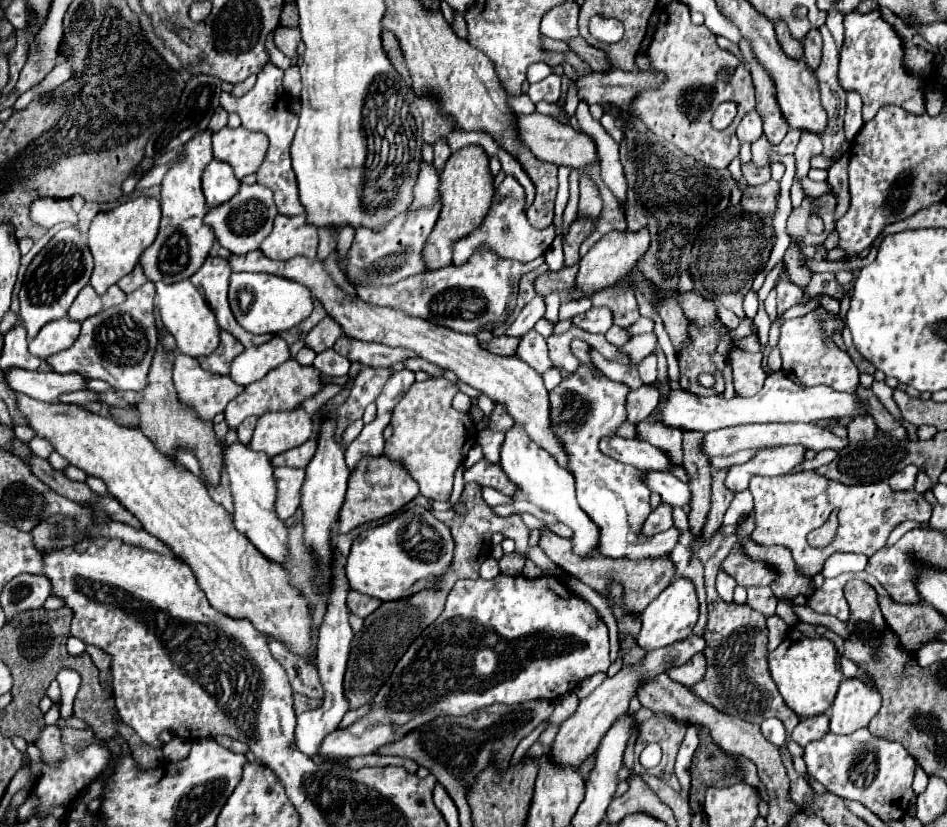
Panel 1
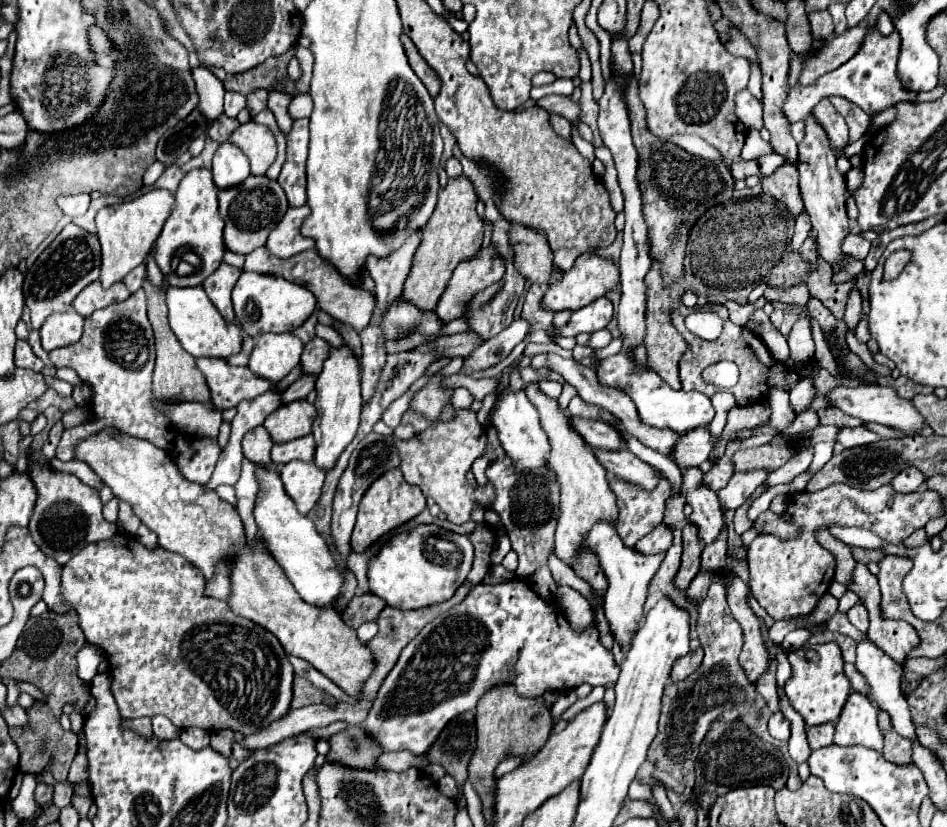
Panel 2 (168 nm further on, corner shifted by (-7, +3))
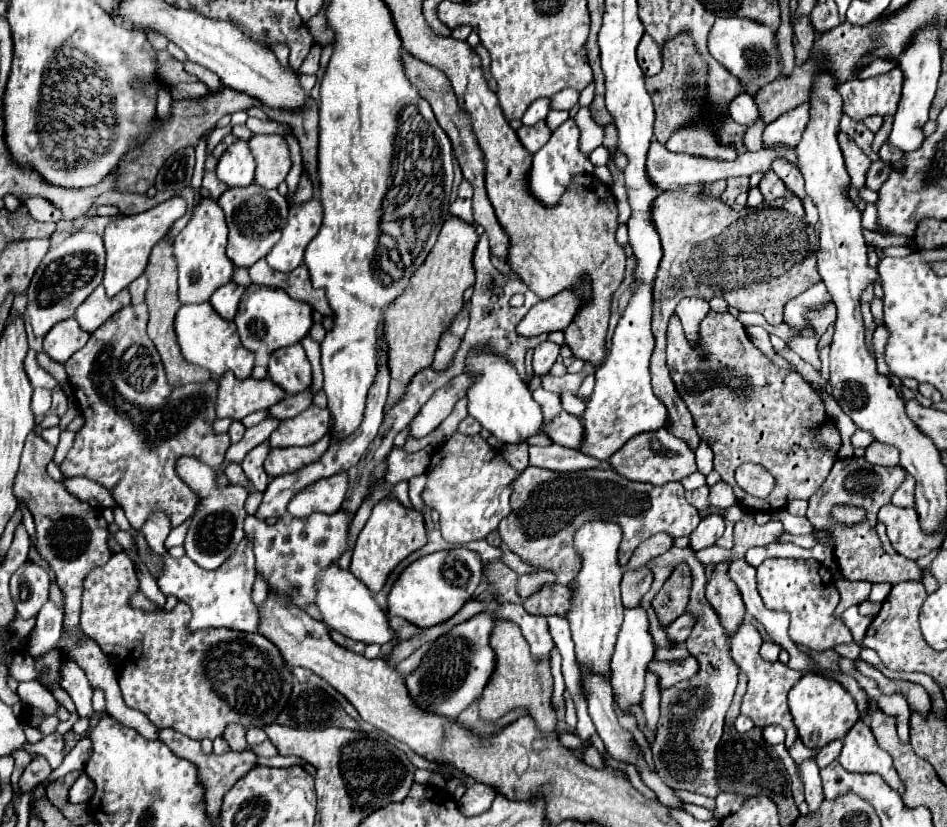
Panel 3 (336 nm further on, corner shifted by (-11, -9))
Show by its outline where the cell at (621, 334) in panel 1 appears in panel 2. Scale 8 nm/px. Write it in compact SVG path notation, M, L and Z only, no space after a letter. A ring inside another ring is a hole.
M600 329L596 333L592 333L592 339L590 339L590 347L594 349L604 349L606 345L610 345L612 341L612 333L608 329Z

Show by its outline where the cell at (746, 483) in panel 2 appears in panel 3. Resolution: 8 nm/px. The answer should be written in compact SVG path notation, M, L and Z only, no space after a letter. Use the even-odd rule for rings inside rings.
M712 513L710 517L702 519L700 525L688 535L690 539L690 549L700 551L704 547L710 547L716 543L716 539L724 533L724 519L716 513Z

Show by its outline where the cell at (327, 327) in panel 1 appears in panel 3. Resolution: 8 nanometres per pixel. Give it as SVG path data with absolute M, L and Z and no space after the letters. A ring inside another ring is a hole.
M306 389L300 395L286 395L284 401L272 405L272 409L268 409L268 417L276 417L278 421L284 421L302 413L310 405L312 405L312 393L310 389Z

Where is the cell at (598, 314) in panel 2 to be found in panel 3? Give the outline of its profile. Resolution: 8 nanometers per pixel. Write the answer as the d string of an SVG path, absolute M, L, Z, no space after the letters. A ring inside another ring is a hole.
M550 341L540 343L534 349L534 361L532 361L534 375L546 375L550 371L550 367L554 365L554 361L556 361L558 355L560 355L560 345L554 345Z

